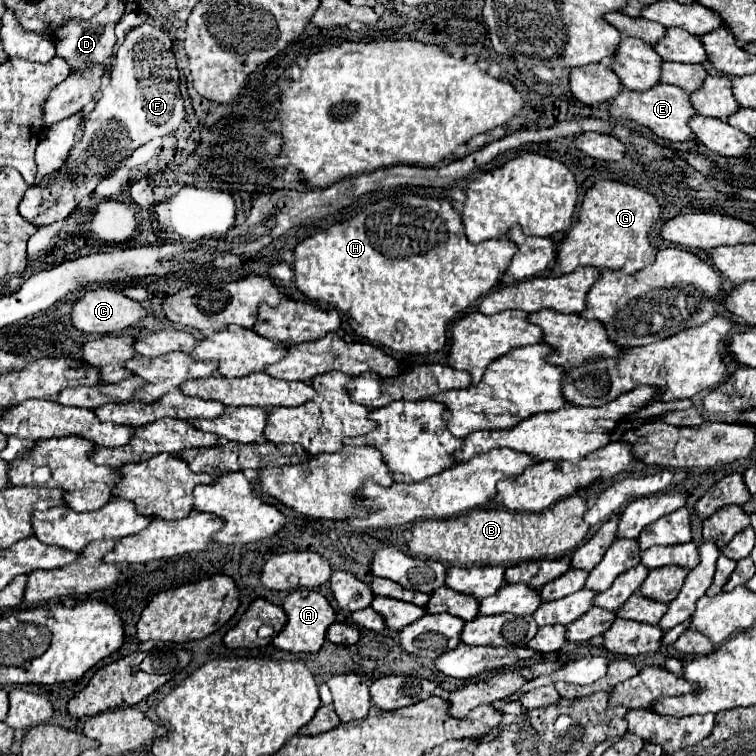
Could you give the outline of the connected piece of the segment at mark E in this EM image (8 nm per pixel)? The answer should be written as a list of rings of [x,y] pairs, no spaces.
[[[656,85],[644,93],[638,91],[622,91],[616,95],[616,99],[610,105],[610,115],[614,119],[628,119],[634,121],[638,125],[644,125],[648,129],[652,129],[660,139],[666,141],[690,141],[694,139],[692,129],[688,127],[690,119],[696,115],[696,109],[690,101],[690,93],[684,89],[678,89],[676,85]]]

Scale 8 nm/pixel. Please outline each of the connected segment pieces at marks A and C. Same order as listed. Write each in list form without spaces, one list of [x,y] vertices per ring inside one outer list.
[[[296,589],[294,593],[290,593],[286,597],[282,609],[286,611],[288,621],[286,621],[284,629],[272,639],[272,643],[278,649],[292,651],[292,653],[316,653],[326,639],[326,629],[336,621],[336,611],[332,609],[330,601],[324,595],[320,595],[318,591]]]
[[[88,291],[72,309],[72,325],[84,333],[122,333],[148,317],[148,311],[122,291]]]

